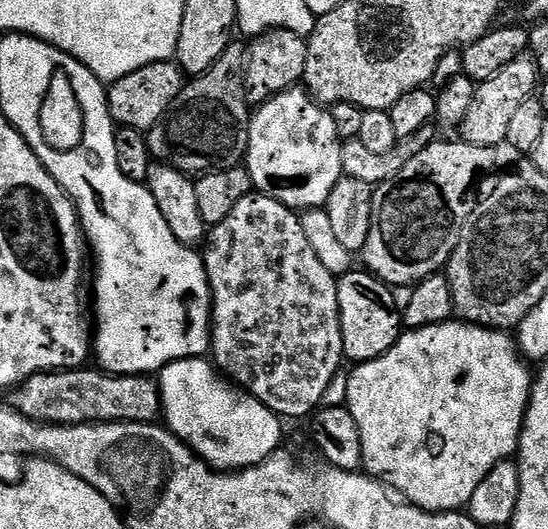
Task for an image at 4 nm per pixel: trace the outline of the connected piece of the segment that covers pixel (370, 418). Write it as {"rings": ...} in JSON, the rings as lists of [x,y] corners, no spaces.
{"rings":[[[447,322],[403,331],[398,341],[380,358],[366,360],[357,365],[354,373],[346,380],[345,407],[350,409],[352,418],[356,418],[356,426],[360,426],[360,442],[362,443],[362,462],[365,471],[374,478],[384,478],[385,483],[399,497],[416,505],[424,512],[456,512],[469,505],[472,494],[476,494],[476,486],[488,478],[488,474],[502,460],[511,459],[518,451],[518,440],[522,437],[522,423],[526,421],[526,407],[530,404],[532,387],[532,368],[527,363],[513,335],[496,328],[481,328],[479,324],[465,322]]]}

